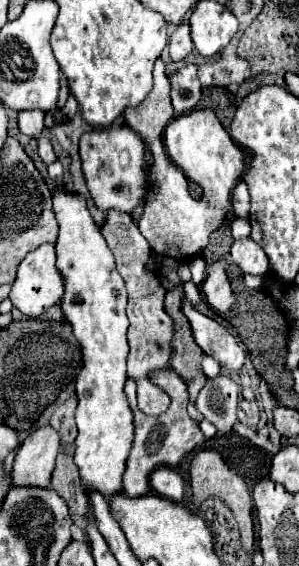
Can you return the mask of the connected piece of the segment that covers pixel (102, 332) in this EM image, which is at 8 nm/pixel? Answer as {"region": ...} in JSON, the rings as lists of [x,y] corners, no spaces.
{"region":[[[56,189],[54,193],[54,213],[60,225],[58,241],[56,241],[56,269],[64,279],[64,295],[60,301],[62,315],[66,323],[72,325],[72,333],[82,349],[82,369],[76,377],[76,395],[78,395],[78,409],[76,409],[76,425],[78,425],[78,439],[76,439],[76,465],[80,467],[84,491],[100,491],[106,499],[112,493],[120,493],[120,477],[124,473],[124,461],[128,457],[128,449],[132,443],[132,411],[128,409],[128,401],[124,397],[124,383],[126,375],[126,359],[128,359],[128,317],[126,317],[126,287],[116,269],[114,255],[108,249],[100,227],[92,221],[84,201],[76,195]]]}

